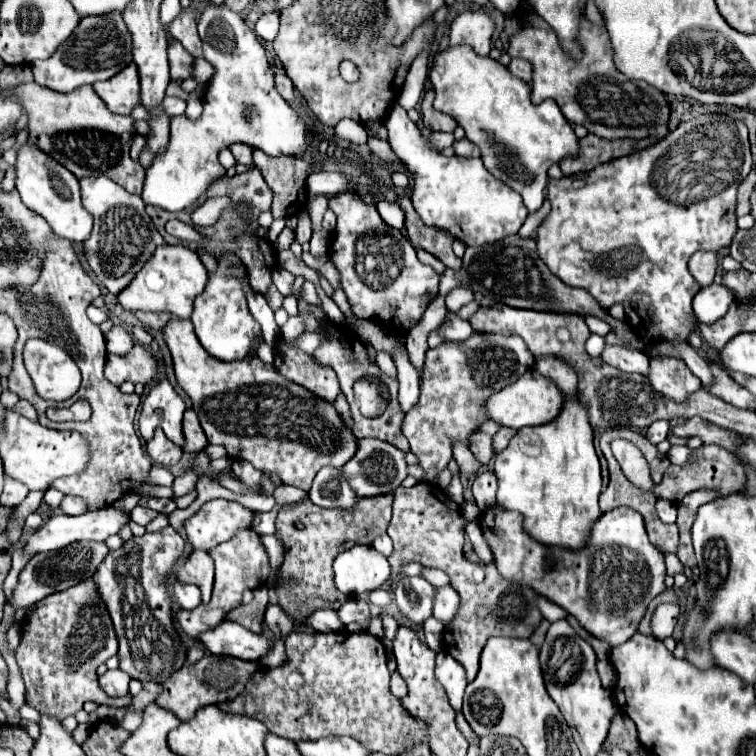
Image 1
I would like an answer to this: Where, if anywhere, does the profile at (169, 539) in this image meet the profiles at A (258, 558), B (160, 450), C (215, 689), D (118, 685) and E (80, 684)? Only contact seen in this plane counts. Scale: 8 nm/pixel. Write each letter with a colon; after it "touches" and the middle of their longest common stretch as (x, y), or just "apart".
A: touches (175, 621)
B: apart
C: touches (173, 672)
D: touches (126, 672)
E: touches (105, 605)

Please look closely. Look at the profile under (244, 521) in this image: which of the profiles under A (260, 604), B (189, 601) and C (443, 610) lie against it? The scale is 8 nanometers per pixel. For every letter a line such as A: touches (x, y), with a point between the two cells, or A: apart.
A: apart
B: apart
C: apart

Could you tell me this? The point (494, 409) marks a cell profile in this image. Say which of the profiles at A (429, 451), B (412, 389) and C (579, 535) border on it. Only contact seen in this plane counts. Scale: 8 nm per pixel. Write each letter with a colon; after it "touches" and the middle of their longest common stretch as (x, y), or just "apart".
A: touches (501, 389)
B: apart
C: touches (548, 421)

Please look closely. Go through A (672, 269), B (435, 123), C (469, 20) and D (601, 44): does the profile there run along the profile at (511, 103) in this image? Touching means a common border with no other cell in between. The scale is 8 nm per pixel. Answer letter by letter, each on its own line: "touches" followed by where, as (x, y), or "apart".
A: touches (546, 186)
B: touches (442, 111)
C: touches (471, 47)
D: touches (553, 101)

